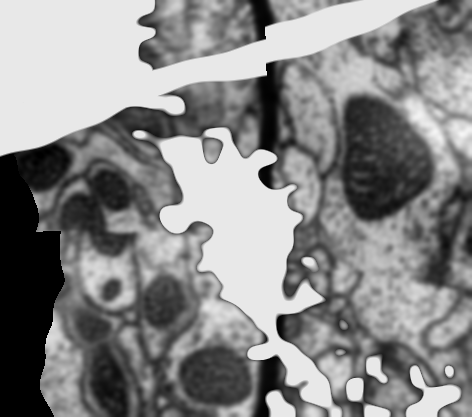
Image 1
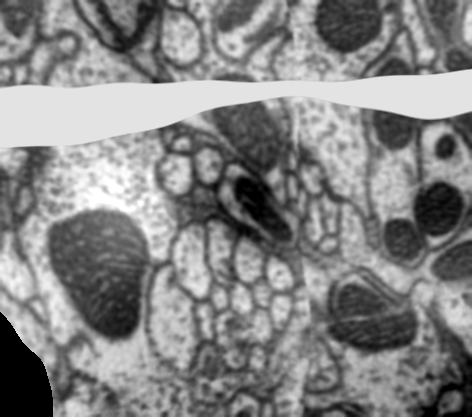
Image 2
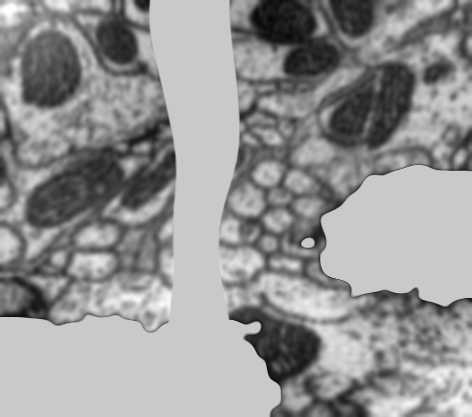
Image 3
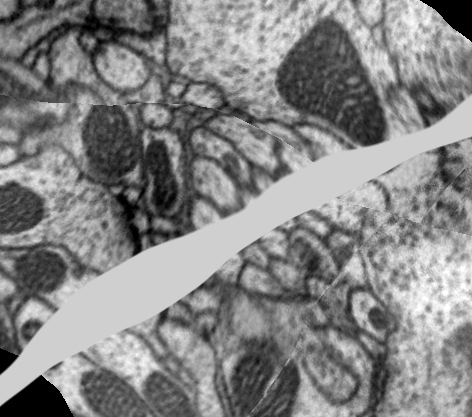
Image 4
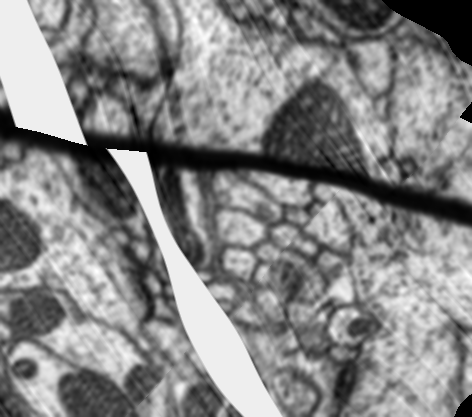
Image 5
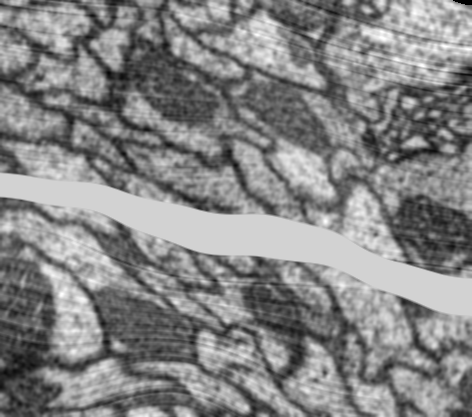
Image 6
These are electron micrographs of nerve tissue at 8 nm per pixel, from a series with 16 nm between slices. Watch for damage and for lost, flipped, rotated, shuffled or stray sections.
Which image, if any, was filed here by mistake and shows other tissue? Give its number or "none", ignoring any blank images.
6

